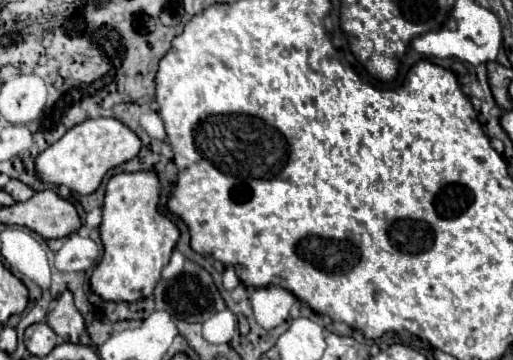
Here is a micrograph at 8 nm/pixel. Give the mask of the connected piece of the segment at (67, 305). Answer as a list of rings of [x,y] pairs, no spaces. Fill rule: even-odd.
[[[70,290],[62,292],[54,308],[48,312],[48,324],[62,342],[78,342],[84,332],[84,318],[74,306],[74,296]]]

